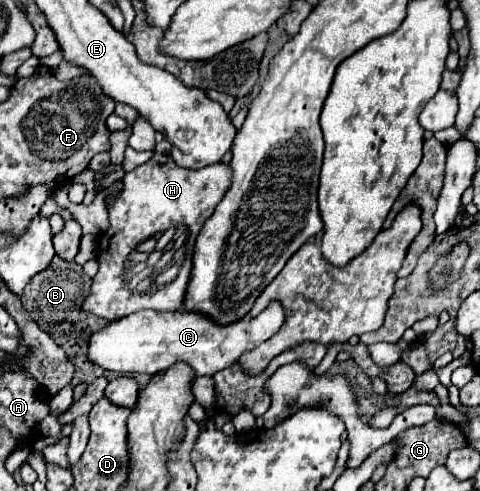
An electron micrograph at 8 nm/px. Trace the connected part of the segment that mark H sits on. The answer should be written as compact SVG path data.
M166 157L160 163L144 163L130 173L122 177L122 191L118 197L108 203L108 217L110 217L110 229L104 231L106 245L100 245L98 251L98 275L92 279L90 295L84 301L84 309L106 319L114 321L120 317L126 317L130 313L136 313L140 309L154 309L158 313L164 311L180 311L184 307L184 291L190 279L190 271L180 269L180 277L166 277L166 283L154 283L154 293L138 293L128 291L124 287L124 269L128 263L128 255L148 237L154 237L156 233L164 233L170 227L182 227L184 241L182 251L186 259L192 255L196 235L200 233L200 227L206 223L206 219L216 209L218 201L224 197L224 191L228 189L228 165L226 163L214 163L204 169L182 169L176 167L176 163Z

